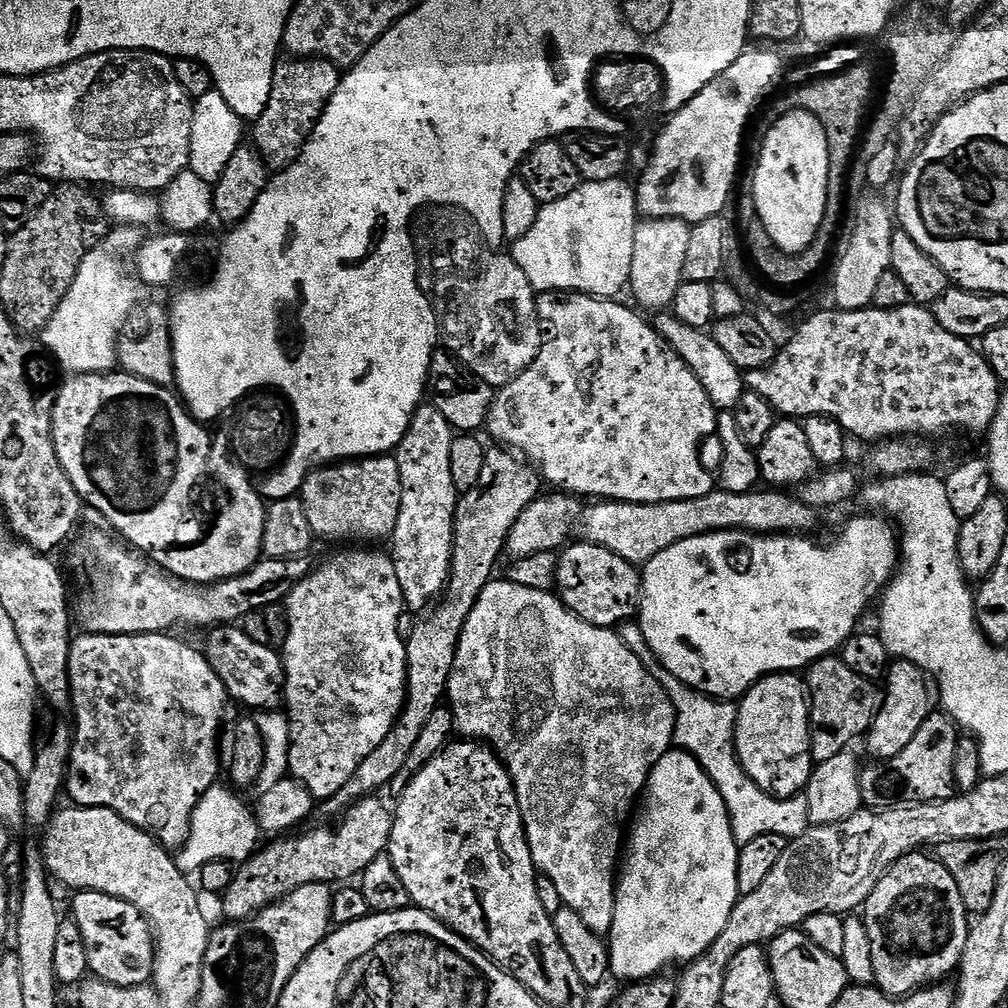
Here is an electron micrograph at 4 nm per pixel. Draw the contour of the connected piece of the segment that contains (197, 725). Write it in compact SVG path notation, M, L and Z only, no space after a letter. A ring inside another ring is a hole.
M138 633L136 635L89 635L80 634L73 639L70 650L70 694L72 706L70 716L76 719L76 737L70 740L70 759L66 777L67 795L72 795L71 803L81 808L109 808L114 810L124 820L138 826L143 832L150 832L160 845L169 850L179 850L184 847L190 822L198 802L206 794L206 790L217 783L216 775L222 772L222 757L220 755L220 719L224 716L224 707L230 704L228 690L222 679L215 673L207 661L205 653L198 647L191 648L184 640L172 636L176 634Z

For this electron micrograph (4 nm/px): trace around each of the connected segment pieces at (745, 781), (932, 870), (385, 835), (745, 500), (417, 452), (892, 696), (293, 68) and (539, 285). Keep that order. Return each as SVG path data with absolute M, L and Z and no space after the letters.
M625 622L619 625L618 631L622 642L630 646L630 650L644 663L653 678L663 686L666 694L672 699L672 705L676 711L675 747L691 752L712 779L718 794L722 794L732 823L732 836L737 845L754 842L754 838L762 834L778 834L789 842L801 836L810 826L807 795L801 794L787 798L771 796L748 777L746 770L740 764L740 759L736 757L737 705L727 700L706 696L695 688L686 686L678 678L674 678L674 674L670 674L670 670L663 668L660 665L660 659L650 650L646 642L646 634L642 634L639 623Z
M920 850L910 852L891 864L884 877L874 886L862 909L862 919L873 950L874 984L886 996L911 996L913 992L943 981L948 978L944 976L951 972L953 975L959 969L968 941L970 913L962 902L962 894L958 894L958 882L954 882L954 874L950 874L950 870L946 870L946 866L935 855L924 854Z
M371 795L364 797L363 800L357 800L351 808L347 809L347 811L345 811L343 815L339 817L338 823L340 823L340 825L338 825L337 828L312 828L309 830L309 832L301 831L299 834L288 834L285 835L283 838L273 839L276 840L273 842L273 844L266 845L267 843L265 843L263 847L253 852L247 860L243 861L243 863L241 863L239 867L237 867L240 869L237 870L236 877L234 877L232 880L232 885L230 885L229 888L226 889L224 892L224 912L226 915L228 915L225 917L227 917L229 921L247 920L248 917L256 915L259 909L267 908L269 904L280 900L283 896L289 896L289 894L292 893L294 890L298 890L299 888L301 888L302 886L306 886L307 884L333 882L332 880L340 880L336 882L348 882L351 881L348 880L351 878L351 876L353 876L353 878L356 878L363 874L366 870L366 866L370 866L370 862L374 862L374 858L385 855L386 849L388 847L388 839L390 838L390 834L392 833L393 813L390 811L389 805L387 808L387 806L384 805L382 801L376 799L380 798L377 798L375 795Z
M714 490L702 498L675 500L661 504L624 504L620 500L596 502L593 508L585 507L578 532L590 544L597 544L629 564L643 566L650 558L662 554L670 546L686 538L705 536L711 532L743 530L757 534L804 534L816 524L817 509L803 504L795 495L787 496L784 490L753 490L734 494Z
M424 402L412 415L410 426L399 448L394 452L398 470L401 471L402 496L397 526L390 537L390 544L392 544L390 555L394 562L394 569L397 570L405 605L409 609L413 608L411 609L413 613L420 611L423 613L448 585L448 571L452 565L452 531L456 521L458 499L454 478L450 478L450 446L453 435L454 430L442 416L442 410L438 410L431 402Z
M897 659L889 663L888 671L882 680L880 708L876 712L872 727L866 733L868 752L872 755L869 757L873 761L892 760L902 754L902 750L906 750L910 742L914 742L914 734L922 730L922 722L926 722L934 708L934 696L928 693L928 684L930 685L929 677L916 664Z
M284 58L277 63L270 102L266 102L266 110L251 125L251 143L267 161L269 169L286 168L297 160L334 90L338 90L341 75L337 65L319 58Z
M621 178L619 180L607 180L606 182L594 182L593 180L587 182L581 182L579 186L574 190L574 194L566 194L566 198L558 198L558 202L550 202L549 204L543 205L540 209L540 213L538 214L538 218L534 218L534 226L530 226L530 230L526 230L526 234L522 234L522 238L518 238L511 245L510 255L512 257L512 261L515 262L522 270L522 274L526 274L526 278L530 282L530 286L537 293L540 294L555 294L558 292L583 292L585 296L598 296L601 298L616 298L621 294L620 291L627 289L629 287L628 279L630 278L630 270L632 269L632 263L634 262L634 238L636 237L636 226L638 223L638 209L636 206L636 190L635 187L630 183L627 184L627 179Z

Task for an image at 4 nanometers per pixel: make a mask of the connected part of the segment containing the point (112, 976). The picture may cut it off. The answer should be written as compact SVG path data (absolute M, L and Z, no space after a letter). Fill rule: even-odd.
M77 891L72 900L71 919L75 920L82 938L86 938L89 973L119 988L148 984L156 957L152 926L133 904L114 898L109 892Z

